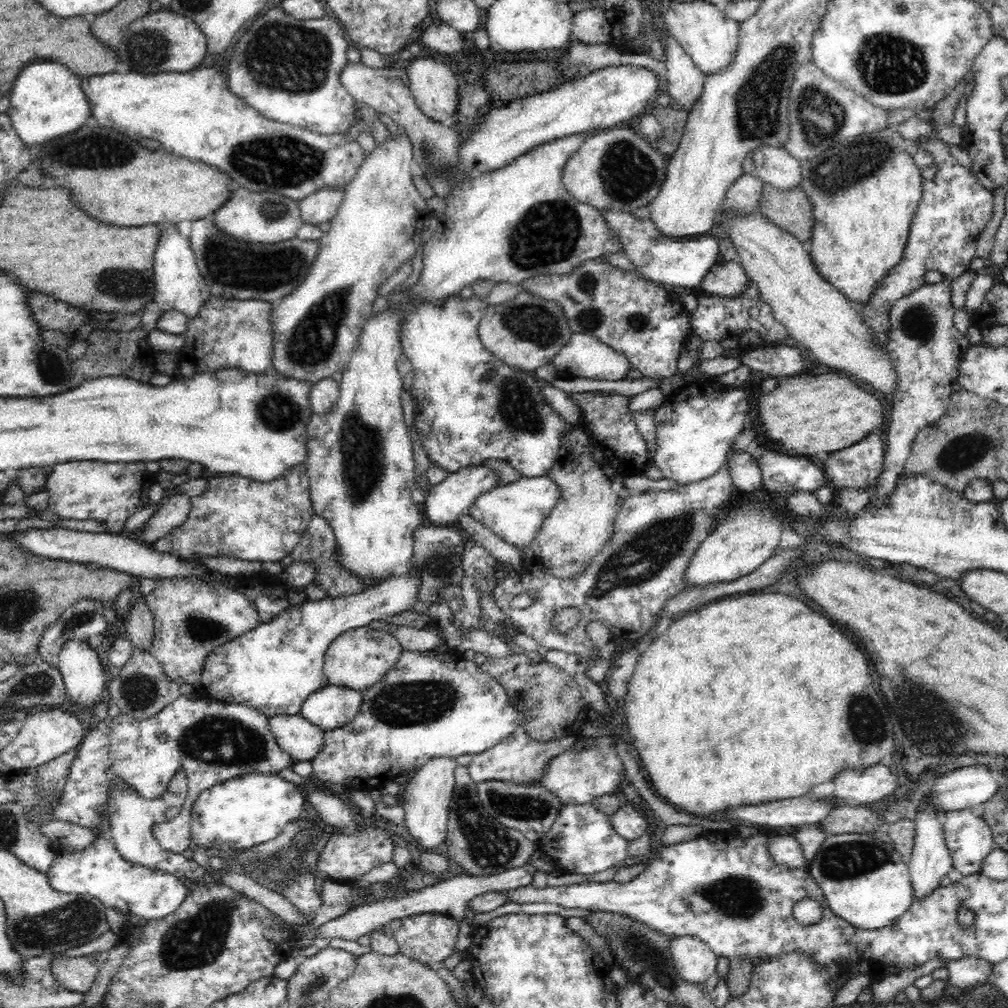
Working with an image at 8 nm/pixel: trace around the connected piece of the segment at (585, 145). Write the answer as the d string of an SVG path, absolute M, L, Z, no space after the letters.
M606 128L608 128L608 130L600 130L598 134L596 134L596 131L588 132L585 138L581 140L580 147L568 156L568 159L565 160L563 168L563 183L565 184L566 190L573 196L574 200L578 202L588 204L590 207L594 206L594 208L600 211L608 209L616 210L617 212L632 213L637 208L644 206L648 201L652 202L655 196L659 193L659 190L662 189L663 182L666 181L668 159L662 151L656 149L652 145L649 145L641 136L634 134L632 130L626 130L626 128Z

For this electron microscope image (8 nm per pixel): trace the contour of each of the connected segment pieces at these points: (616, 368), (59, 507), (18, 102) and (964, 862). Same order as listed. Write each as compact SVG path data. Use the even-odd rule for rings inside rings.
M573 333L568 344L562 346L560 352L552 358L551 364L558 370L560 378L589 378L590 380L622 380L626 379L626 374L631 368L629 360L609 348L608 345L600 342L600 340L592 337L590 334Z
M93 460L85 461L72 461L72 462L61 462L60 464L52 465L52 472L47 477L47 487L48 487L48 508L54 510L61 518L74 518L74 520L99 520L105 524L106 531L110 534L120 534L120 530L125 526L126 520L132 513L138 512L141 508L144 508L149 504L147 496L148 488L150 488L152 482L154 481L154 474L150 473L146 468L145 461L138 462L100 462Z
M32 62L32 66L26 66L20 72L20 78L16 78L15 85L10 90L10 104L6 113L10 117L14 130L27 145L48 144L56 137L76 132L91 116L88 97L82 90L83 85L80 78L76 74L72 74L66 66L62 66L58 62Z
M970 809L944 814L944 842L952 855L952 868L964 877L978 874L983 860L993 851L989 825Z

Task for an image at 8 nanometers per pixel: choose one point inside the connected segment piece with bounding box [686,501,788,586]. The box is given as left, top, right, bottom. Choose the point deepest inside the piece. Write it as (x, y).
(746, 537)

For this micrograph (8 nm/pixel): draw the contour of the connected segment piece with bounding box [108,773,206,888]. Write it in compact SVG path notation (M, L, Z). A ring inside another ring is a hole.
M182 773L177 775L171 785L174 788L158 799L144 799L136 788L132 788L131 784L125 784L125 782L110 786L108 807L111 831L109 835L115 840L115 847L123 858L154 867L154 869L182 875L188 880L189 888L192 888L194 884L202 882L206 877L204 868L200 867L194 859L186 859L179 851L163 850L154 835L155 825L174 818L184 804L187 794L186 777Z

